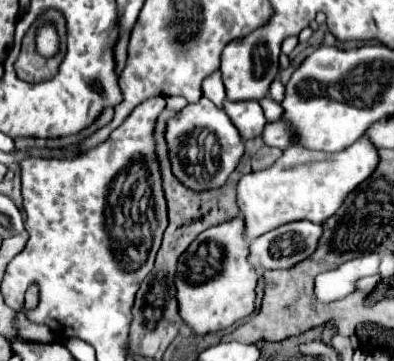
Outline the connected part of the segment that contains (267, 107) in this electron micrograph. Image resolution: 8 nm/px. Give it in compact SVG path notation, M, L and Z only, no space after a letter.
M265 96L265 98L261 98L259 102L261 102L263 110L265 110L265 118L267 118L267 122L275 122L275 120L281 118L281 108L279 108L279 104L277 104L275 100L271 100L269 96Z

